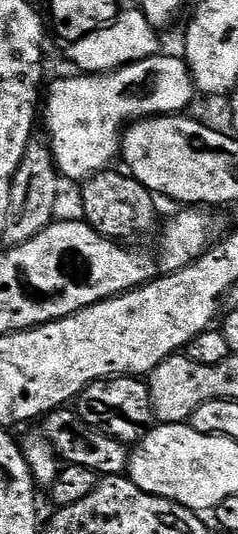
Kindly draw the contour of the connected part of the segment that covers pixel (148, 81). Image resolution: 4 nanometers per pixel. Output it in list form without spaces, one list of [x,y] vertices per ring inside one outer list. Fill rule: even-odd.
[[[159,52],[150,59],[138,60],[119,70],[103,74],[81,73],[78,78],[60,78],[52,87],[47,87],[46,101],[42,106],[42,126],[52,149],[56,169],[65,179],[87,180],[93,174],[107,170],[117,161],[120,154],[122,135],[126,127],[139,122],[141,118],[155,118],[157,114],[178,114],[187,111],[192,102],[194,87],[192,73],[183,57],[171,58],[166,52]]]

